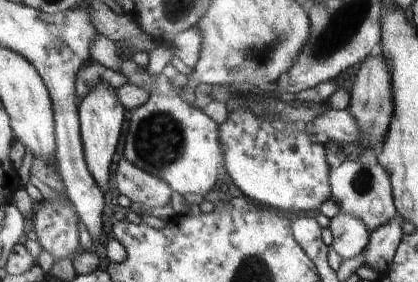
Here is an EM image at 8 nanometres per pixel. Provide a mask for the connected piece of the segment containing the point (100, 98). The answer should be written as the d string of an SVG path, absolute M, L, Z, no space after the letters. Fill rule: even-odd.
M96 83L96 87L80 101L77 107L80 111L81 138L84 140L85 160L90 175L93 175L94 181L104 193L110 194L112 191L106 191L106 187L110 177L110 165L118 149L118 141L124 125L124 107L118 99L116 90L106 83Z

